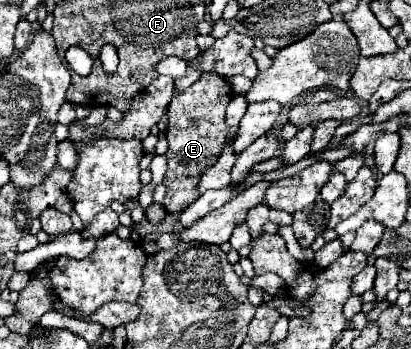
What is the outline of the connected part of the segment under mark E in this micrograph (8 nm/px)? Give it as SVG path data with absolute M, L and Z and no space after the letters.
M202 73L200 79L186 91L174 91L172 101L168 105L168 127L166 127L168 171L164 177L164 185L168 189L168 195L164 199L164 207L168 213L180 213L198 199L196 183L200 173L208 165L212 165L224 149L226 141L224 111L232 95L234 91L230 83L216 73Z

